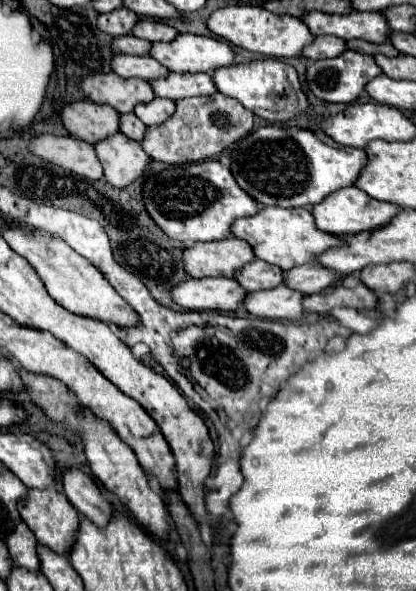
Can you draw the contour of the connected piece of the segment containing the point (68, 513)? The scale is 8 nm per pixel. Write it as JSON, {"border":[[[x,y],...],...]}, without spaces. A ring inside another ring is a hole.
{"border":[[[31,489],[27,499],[23,499],[19,503],[19,513],[21,519],[27,523],[27,527],[33,531],[33,535],[37,537],[37,541],[45,547],[49,547],[51,551],[59,553],[59,555],[69,555],[69,547],[73,545],[73,539],[79,531],[79,513],[75,511],[75,507],[71,507],[69,499],[61,493],[61,491],[37,491]]]}

